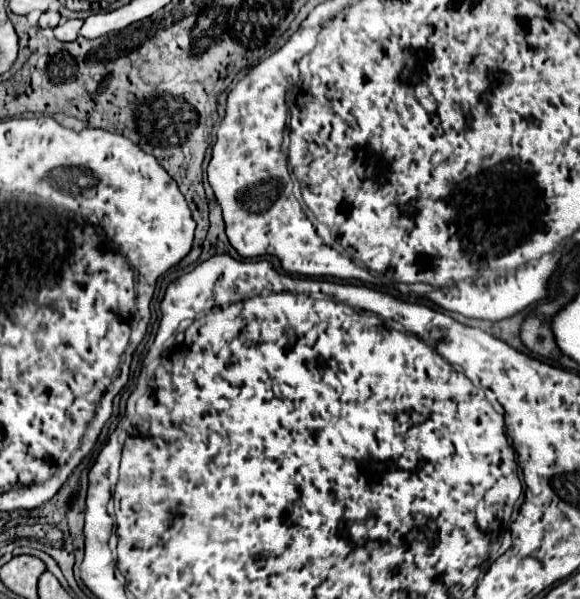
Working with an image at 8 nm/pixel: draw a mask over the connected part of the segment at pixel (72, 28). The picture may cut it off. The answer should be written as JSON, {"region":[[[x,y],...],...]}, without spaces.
{"region":[[[64,19],[56,29],[54,29],[54,35],[60,39],[60,41],[74,41],[78,37],[78,31],[82,27],[82,19]]]}

